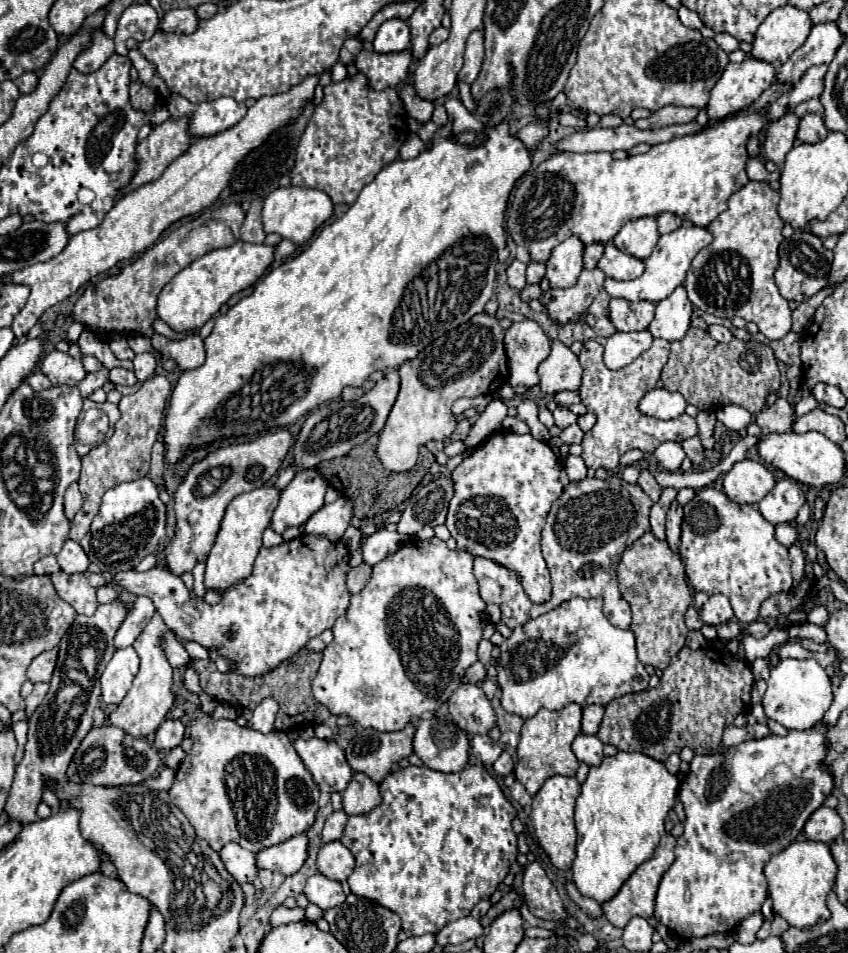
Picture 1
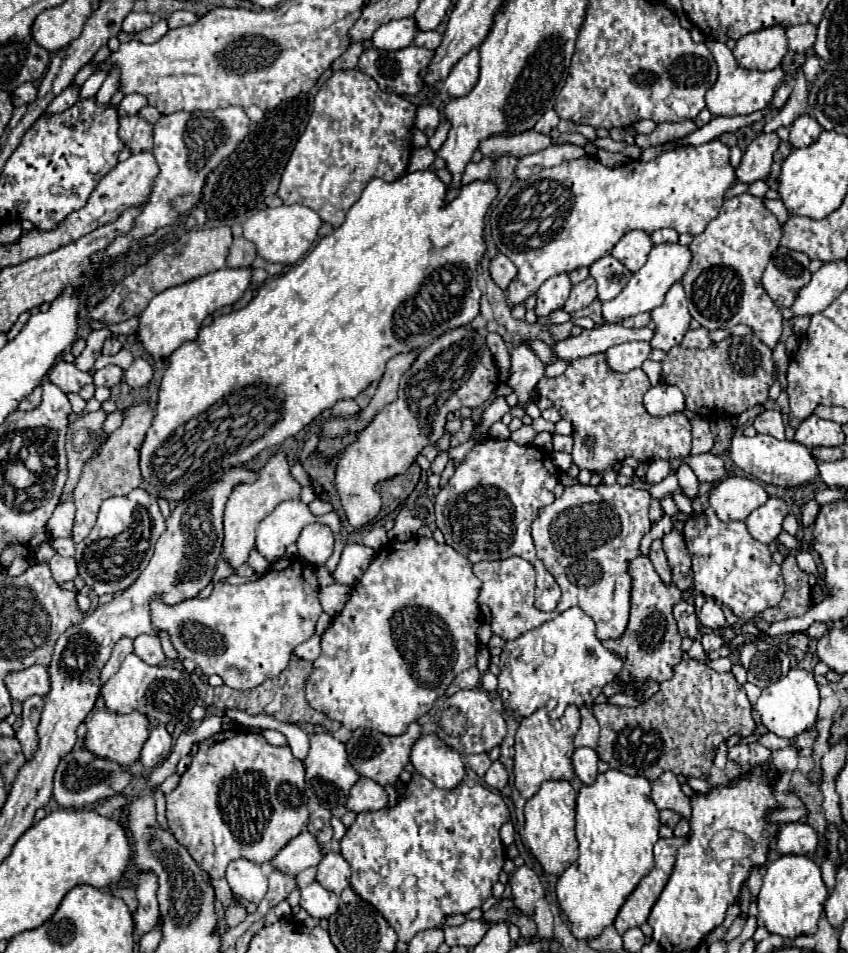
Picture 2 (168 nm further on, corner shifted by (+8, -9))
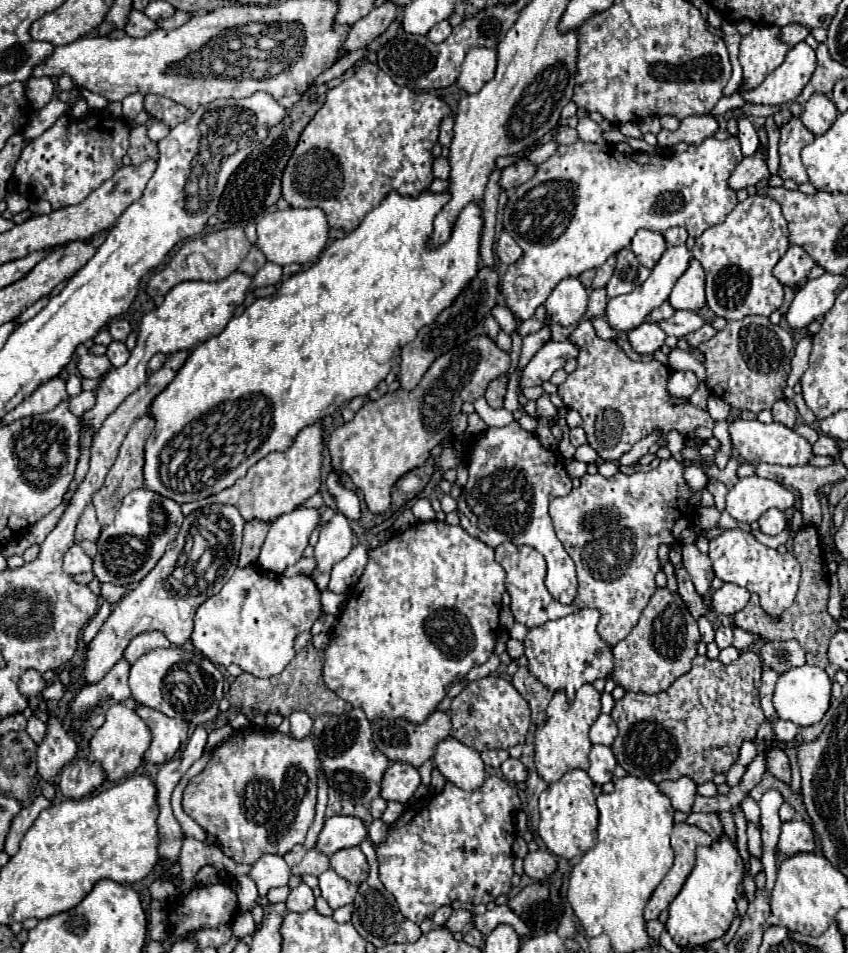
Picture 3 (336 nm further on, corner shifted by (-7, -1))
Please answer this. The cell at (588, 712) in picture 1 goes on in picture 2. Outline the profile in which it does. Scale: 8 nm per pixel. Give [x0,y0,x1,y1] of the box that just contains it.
[574,708,600,748]

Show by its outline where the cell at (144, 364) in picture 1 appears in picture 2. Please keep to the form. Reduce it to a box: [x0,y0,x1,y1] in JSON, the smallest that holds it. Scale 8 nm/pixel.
[124,358,152,388]

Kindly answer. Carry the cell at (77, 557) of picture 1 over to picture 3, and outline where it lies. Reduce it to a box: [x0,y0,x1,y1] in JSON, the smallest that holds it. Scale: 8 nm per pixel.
[63,544,91,576]

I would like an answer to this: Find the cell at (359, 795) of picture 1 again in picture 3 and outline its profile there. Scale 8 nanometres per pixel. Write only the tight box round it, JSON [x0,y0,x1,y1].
[381,762,421,804]

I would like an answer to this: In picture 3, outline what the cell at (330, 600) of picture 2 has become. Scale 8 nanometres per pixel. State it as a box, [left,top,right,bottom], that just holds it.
[321,590,347,616]

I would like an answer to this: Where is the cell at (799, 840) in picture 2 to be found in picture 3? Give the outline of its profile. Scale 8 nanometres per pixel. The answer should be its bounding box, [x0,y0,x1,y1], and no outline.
[777,820,815,856]

